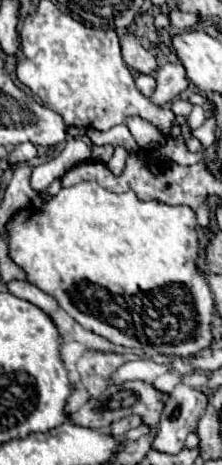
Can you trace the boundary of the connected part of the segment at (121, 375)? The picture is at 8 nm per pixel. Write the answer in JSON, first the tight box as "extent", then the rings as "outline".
{"extent":[109,359,171,385],"outline":[[[139,359],[131,361],[131,363],[125,363],[121,365],[109,379],[109,385],[119,385],[119,383],[125,383],[125,381],[133,381],[133,379],[143,379],[147,383],[153,383],[161,373],[169,373],[171,371],[171,365],[169,363],[163,363],[163,365],[157,365],[153,361],[147,361],[145,359]]]}

